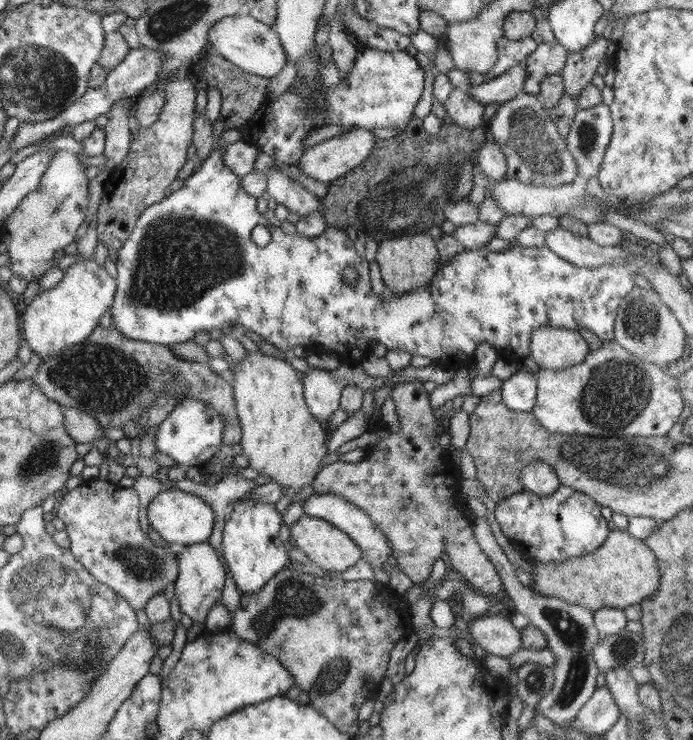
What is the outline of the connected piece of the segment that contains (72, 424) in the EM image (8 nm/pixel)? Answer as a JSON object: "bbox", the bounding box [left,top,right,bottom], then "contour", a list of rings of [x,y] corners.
{"bbox":[64,407,106,443],"contour":[[[64,407],[64,427],[77,443],[91,443],[93,440],[106,438],[104,429],[96,418],[78,410],[78,408]]]}

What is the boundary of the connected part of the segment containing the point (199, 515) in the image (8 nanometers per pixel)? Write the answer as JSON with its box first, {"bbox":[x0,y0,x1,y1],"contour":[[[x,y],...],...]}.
{"bbox":[147,489,214,547],"contour":[[[179,489],[162,490],[147,508],[148,524],[162,536],[167,543],[176,547],[190,543],[207,542],[214,528],[213,508],[202,498]]]}

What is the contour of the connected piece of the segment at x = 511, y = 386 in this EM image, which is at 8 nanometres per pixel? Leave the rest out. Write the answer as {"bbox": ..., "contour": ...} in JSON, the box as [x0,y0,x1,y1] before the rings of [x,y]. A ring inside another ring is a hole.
{"bbox":[500,370,537,412],"contour":[[[518,370],[500,389],[503,403],[513,411],[529,412],[536,406],[537,380],[528,370]]]}

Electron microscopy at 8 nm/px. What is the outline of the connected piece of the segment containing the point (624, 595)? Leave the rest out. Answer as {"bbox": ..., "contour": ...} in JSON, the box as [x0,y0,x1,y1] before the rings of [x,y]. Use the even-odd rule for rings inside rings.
{"bbox":[530,528,661,612],"contour":[[[616,528],[609,531],[606,540],[594,552],[550,564],[534,560],[530,565],[535,575],[534,589],[538,594],[594,612],[604,607],[623,609],[632,604],[640,605],[642,600],[652,596],[660,588],[661,574],[656,560],[652,549],[642,539]]]}

